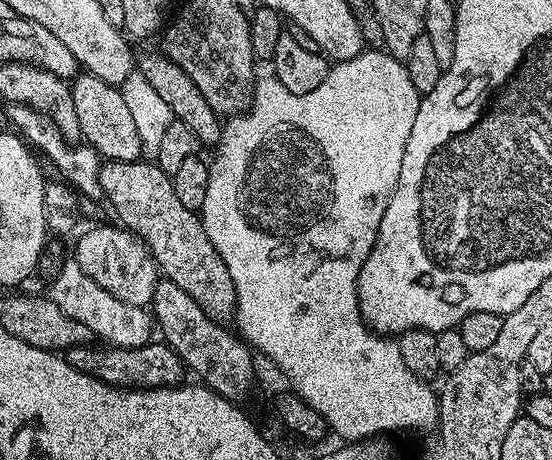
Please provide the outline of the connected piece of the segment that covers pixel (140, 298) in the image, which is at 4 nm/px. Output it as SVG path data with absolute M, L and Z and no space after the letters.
M98 225L88 230L79 239L78 246L72 249L73 260L80 263L84 275L96 279L96 283L100 283L104 291L116 295L116 299L124 299L124 303L133 305L149 306L160 280L158 265L141 237L125 227L114 225Z

